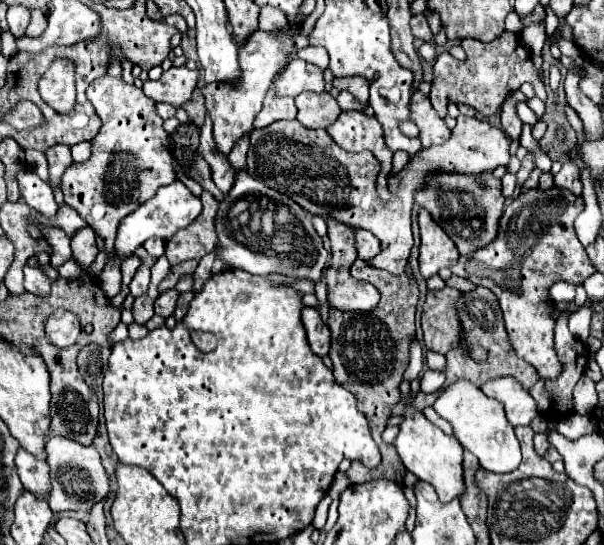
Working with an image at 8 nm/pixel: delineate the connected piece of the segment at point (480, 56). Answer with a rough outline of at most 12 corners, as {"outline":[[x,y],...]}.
{"outline":[[506,31],[464,41],[464,61],[442,53],[430,103],[490,117],[526,81],[546,101],[528,49]]}

